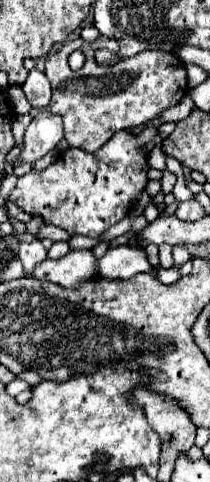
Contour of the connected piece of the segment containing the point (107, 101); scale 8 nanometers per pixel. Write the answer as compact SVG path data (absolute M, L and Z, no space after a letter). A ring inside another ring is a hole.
M100 35L94 41L82 41L76 37L56 53L48 55L44 71L52 83L50 111L64 119L64 137L68 145L80 147L88 153L98 151L114 131L132 129L152 121L168 107L180 103L188 91L186 67L176 55L166 51L142 51L118 61L114 67L100 67L94 61L94 51L100 47L118 51L118 43L114 39ZM74 51L82 51L86 55L86 63L78 71L68 67L68 57Z

